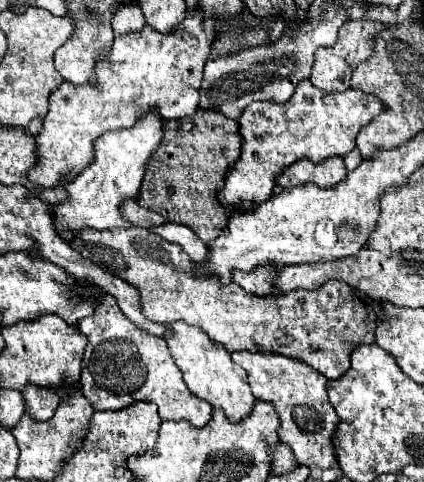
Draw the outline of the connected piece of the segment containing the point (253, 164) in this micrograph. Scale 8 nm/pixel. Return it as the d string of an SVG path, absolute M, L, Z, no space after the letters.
M302 80L286 104L250 104L238 120L240 134L244 136L242 156L228 172L226 184L218 198L226 206L256 210L258 204L266 202L272 196L276 178L286 166L294 164L300 158L320 162L328 156L348 154L356 146L360 128L380 112L386 112L386 104L376 96L358 90L328 94L312 86L310 80Z

